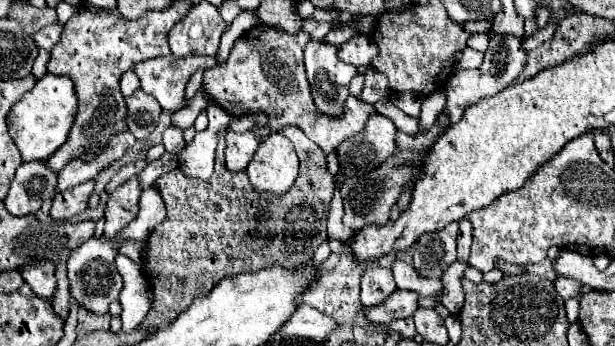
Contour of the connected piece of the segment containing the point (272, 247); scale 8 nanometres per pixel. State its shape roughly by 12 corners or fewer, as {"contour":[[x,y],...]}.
{"contour":[[296,126],[286,194],[180,168],[154,186],[146,240],[164,328],[220,280],[308,264],[326,240],[334,176]]}

